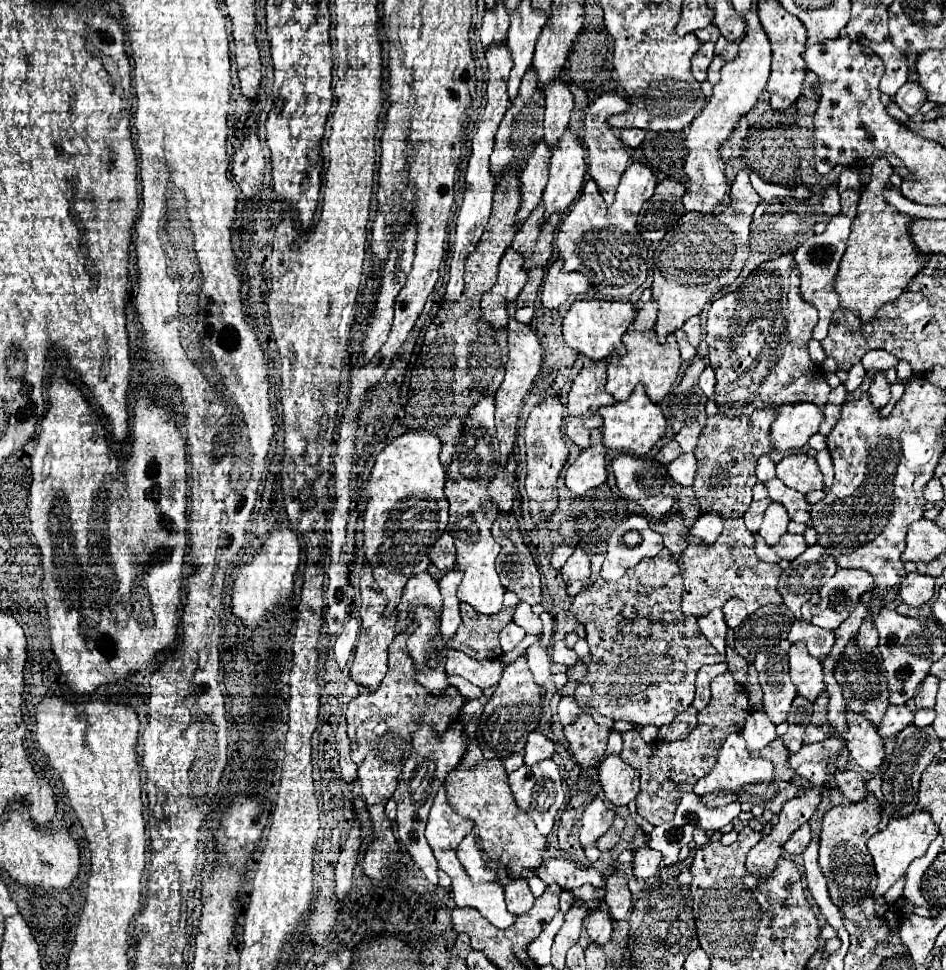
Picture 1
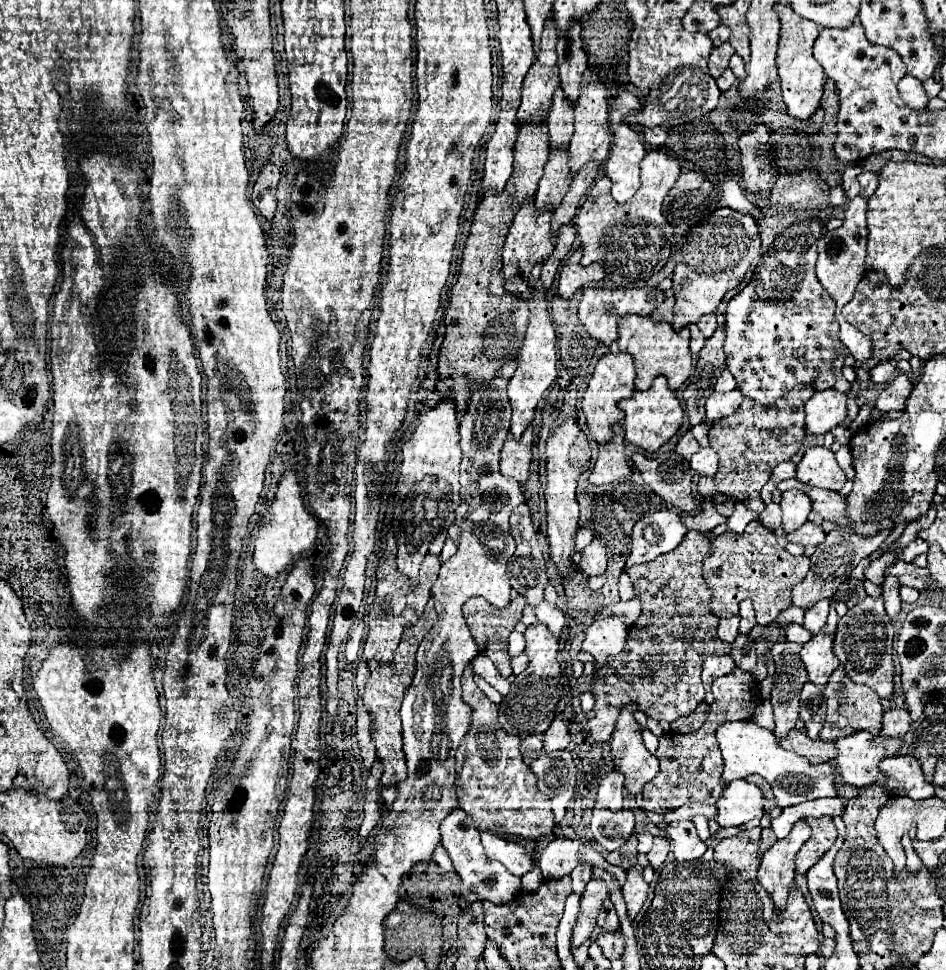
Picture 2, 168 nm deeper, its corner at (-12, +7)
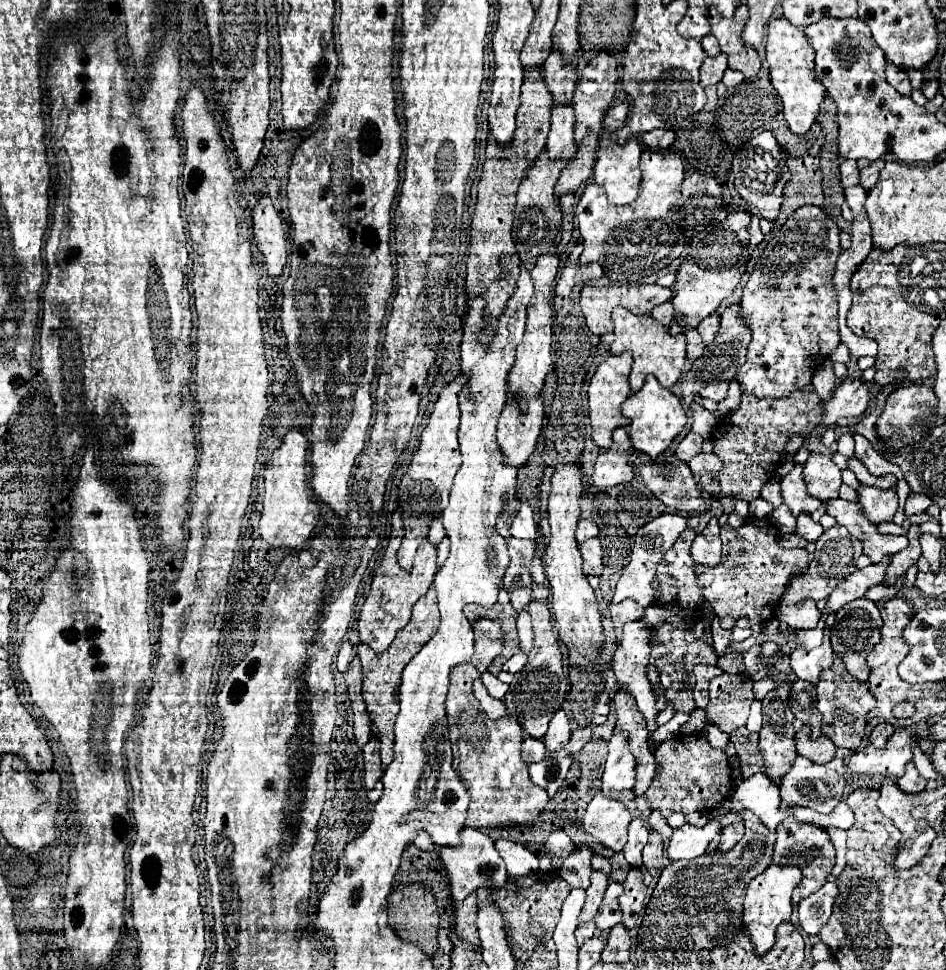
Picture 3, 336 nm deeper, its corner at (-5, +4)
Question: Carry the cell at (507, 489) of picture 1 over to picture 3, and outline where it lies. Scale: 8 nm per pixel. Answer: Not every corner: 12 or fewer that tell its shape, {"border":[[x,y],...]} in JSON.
{"border":[[532,399],[528,415],[510,403],[498,421],[504,465],[522,467],[542,429],[544,405]]}

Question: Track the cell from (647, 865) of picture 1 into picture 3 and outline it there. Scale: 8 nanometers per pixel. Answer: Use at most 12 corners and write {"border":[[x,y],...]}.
{"border":[[651,832],[643,865],[652,877],[664,868],[662,836]]}

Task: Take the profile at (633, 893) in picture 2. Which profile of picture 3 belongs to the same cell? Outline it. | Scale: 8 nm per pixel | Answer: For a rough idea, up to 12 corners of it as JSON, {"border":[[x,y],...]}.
{"border":[[632,867],[620,895],[622,923],[634,927],[646,901],[642,871]]}

